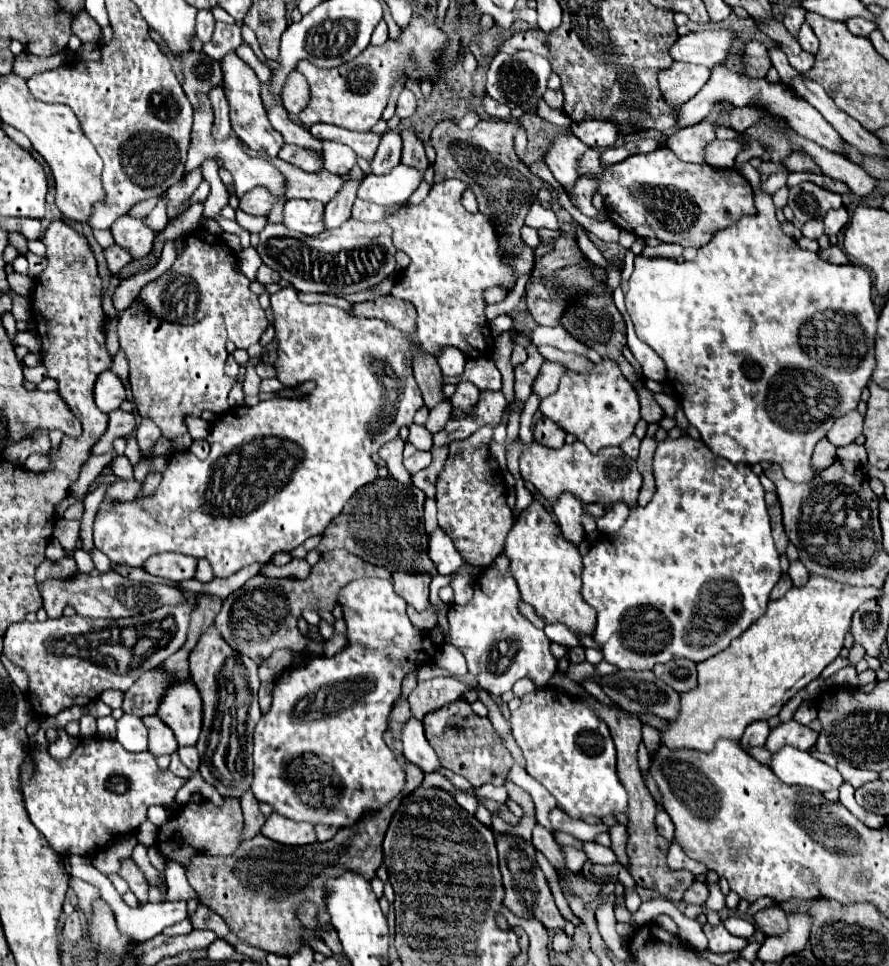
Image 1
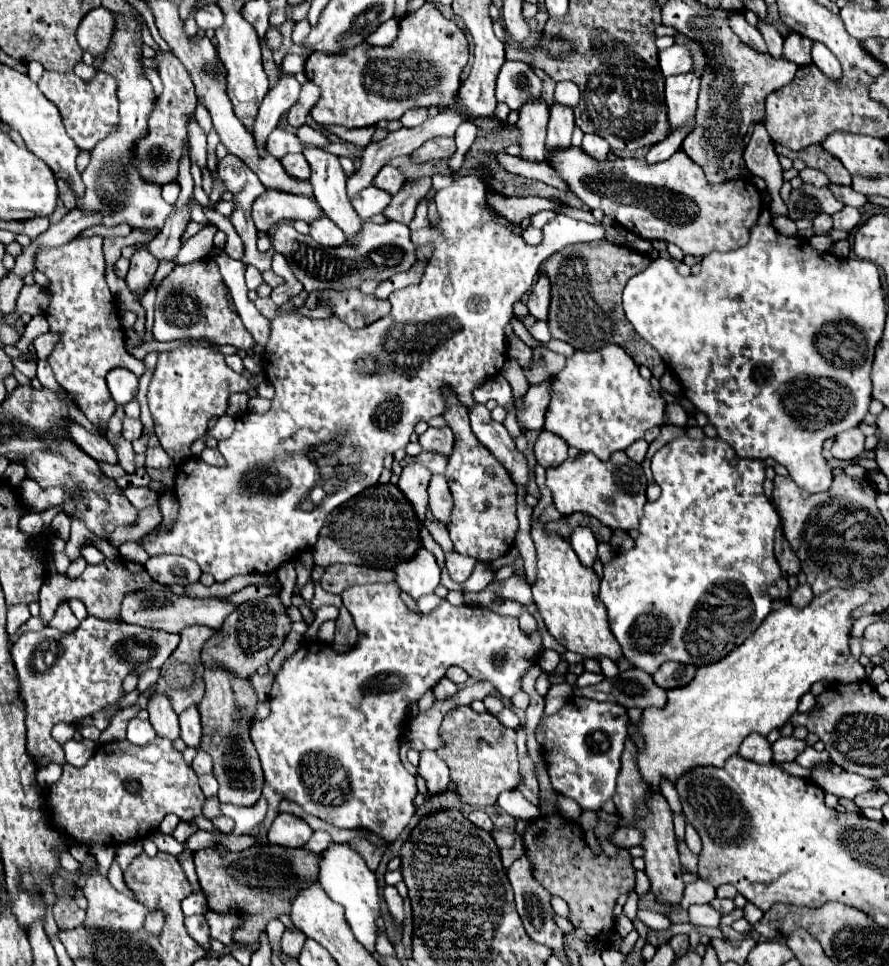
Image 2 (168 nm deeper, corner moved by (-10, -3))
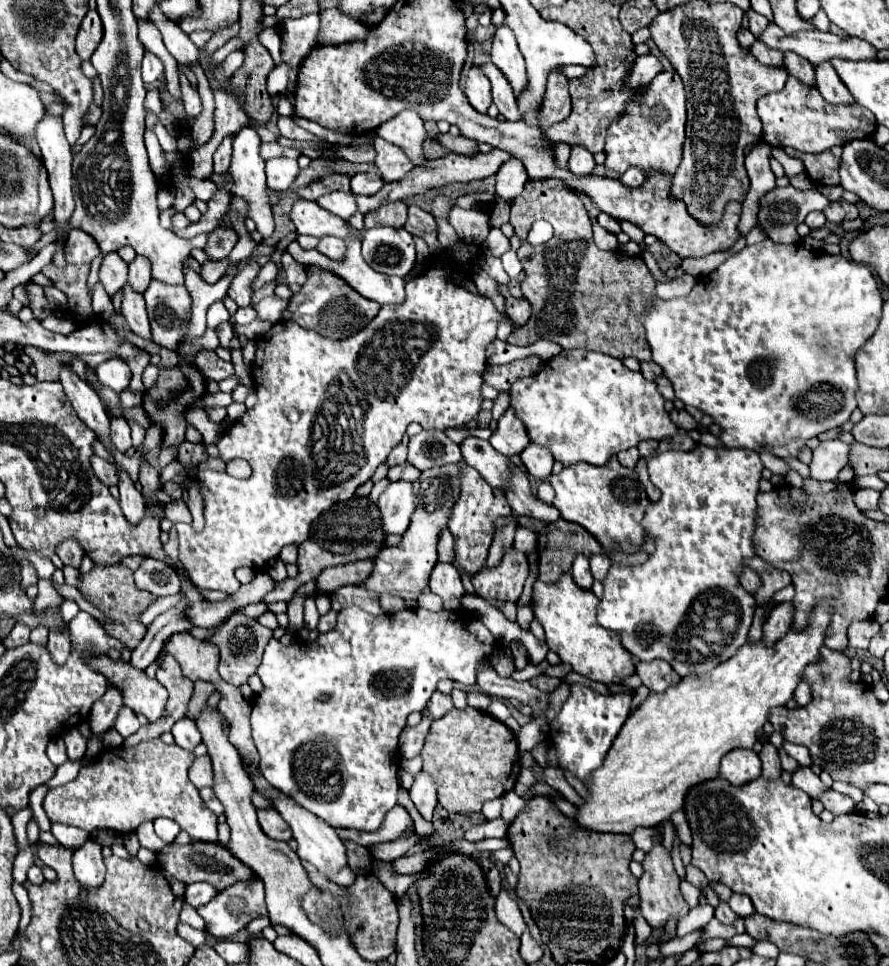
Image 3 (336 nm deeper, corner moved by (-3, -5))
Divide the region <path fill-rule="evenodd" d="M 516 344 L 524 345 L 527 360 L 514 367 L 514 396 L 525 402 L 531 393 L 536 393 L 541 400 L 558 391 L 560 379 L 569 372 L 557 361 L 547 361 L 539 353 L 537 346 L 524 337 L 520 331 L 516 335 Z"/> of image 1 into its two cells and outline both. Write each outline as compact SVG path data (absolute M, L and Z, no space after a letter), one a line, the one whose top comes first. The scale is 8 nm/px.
M520 331L516 335L516 344L524 345L527 351L527 360L521 365L514 367L514 396L525 402L529 395L533 393L533 382L539 374L541 365L546 361L539 353L537 346L524 337L524 332Z
M545 361L541 365L539 374L533 382L533 393L541 400L558 391L560 379L568 373L568 367L564 367L557 361Z

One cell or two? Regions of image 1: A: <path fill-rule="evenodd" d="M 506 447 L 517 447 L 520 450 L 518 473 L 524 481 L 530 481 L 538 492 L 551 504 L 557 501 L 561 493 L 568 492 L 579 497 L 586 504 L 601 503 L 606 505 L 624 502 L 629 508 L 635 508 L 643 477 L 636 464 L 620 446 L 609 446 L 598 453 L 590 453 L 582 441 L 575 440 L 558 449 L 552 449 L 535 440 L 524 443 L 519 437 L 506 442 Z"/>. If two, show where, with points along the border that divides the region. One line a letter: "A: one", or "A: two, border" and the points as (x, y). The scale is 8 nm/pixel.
A: one

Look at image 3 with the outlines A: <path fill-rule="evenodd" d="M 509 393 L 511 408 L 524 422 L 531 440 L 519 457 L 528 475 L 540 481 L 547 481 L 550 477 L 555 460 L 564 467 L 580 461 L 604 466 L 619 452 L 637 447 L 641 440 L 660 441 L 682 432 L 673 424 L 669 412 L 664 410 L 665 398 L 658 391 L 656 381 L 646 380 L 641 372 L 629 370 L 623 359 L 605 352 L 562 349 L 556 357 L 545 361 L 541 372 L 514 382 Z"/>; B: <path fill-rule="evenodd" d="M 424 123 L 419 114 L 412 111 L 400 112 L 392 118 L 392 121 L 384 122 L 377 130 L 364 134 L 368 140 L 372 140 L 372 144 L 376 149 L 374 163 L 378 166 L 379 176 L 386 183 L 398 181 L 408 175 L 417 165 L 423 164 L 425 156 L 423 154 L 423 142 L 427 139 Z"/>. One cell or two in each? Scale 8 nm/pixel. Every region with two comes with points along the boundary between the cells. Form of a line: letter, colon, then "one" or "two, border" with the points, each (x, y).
A: two, border (531, 443), (544, 445), (555, 459)
B: two, border (377, 130), (382, 137), (397, 145), (416, 165)

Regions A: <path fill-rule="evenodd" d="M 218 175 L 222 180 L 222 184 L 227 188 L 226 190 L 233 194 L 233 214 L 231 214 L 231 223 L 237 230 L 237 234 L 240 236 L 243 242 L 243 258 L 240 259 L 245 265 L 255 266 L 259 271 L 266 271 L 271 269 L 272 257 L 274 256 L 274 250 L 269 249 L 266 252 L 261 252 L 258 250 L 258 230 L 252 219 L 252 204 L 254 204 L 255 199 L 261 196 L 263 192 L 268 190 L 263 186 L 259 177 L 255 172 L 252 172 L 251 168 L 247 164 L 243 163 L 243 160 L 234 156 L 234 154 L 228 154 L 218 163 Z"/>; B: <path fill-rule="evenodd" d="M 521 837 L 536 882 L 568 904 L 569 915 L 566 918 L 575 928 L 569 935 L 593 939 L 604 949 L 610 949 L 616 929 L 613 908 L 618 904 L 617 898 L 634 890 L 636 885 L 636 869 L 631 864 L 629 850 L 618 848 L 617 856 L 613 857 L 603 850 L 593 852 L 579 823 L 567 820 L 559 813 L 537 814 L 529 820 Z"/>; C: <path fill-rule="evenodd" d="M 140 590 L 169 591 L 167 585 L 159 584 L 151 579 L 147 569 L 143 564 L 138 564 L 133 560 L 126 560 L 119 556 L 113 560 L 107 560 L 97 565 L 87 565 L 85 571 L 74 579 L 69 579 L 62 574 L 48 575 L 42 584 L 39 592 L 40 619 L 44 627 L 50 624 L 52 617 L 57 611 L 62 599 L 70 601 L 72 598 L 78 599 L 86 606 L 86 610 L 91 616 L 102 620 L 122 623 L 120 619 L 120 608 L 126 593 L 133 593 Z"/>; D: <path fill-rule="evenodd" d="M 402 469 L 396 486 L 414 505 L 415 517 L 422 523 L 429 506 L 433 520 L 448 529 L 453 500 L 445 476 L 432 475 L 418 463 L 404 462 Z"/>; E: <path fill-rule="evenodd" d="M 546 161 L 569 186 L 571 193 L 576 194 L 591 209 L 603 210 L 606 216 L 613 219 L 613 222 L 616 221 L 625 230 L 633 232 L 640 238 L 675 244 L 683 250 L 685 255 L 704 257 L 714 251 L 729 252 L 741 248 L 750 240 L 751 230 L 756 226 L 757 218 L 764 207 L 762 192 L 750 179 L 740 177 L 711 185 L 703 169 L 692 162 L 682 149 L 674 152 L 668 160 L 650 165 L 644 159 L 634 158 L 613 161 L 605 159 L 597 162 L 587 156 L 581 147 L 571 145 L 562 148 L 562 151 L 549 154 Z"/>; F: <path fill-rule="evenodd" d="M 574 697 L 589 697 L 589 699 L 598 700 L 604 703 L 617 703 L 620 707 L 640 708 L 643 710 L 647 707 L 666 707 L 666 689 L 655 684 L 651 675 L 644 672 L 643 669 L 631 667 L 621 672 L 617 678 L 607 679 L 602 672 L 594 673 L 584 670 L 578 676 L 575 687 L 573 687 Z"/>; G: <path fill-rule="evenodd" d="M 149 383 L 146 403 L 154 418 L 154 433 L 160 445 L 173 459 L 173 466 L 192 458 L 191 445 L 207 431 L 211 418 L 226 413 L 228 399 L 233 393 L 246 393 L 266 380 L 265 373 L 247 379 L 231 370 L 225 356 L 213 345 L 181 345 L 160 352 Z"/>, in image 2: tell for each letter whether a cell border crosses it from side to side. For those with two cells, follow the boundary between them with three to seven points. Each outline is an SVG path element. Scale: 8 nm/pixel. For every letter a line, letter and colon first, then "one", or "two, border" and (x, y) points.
A: one
B: one
C: one
D: two, border (432, 475), (427, 487), (429, 505)
E: one
F: two, border (605, 679), (595, 685), (575, 687)
G: one

